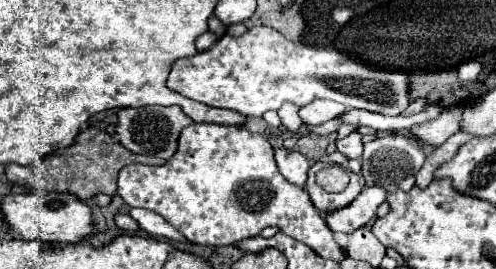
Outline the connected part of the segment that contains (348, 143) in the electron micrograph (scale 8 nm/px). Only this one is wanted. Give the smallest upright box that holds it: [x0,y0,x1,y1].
[335,132,363,158]

